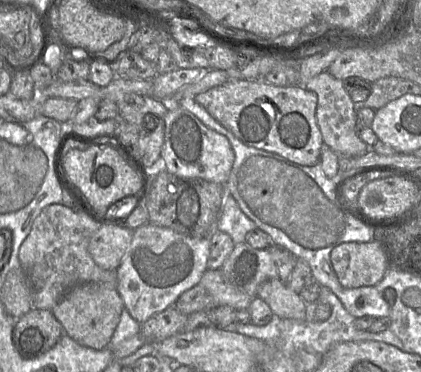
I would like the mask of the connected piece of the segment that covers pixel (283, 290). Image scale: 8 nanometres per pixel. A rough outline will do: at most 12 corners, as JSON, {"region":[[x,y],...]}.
{"region":[[279,278],[257,297],[275,316],[306,319],[306,303]]}

